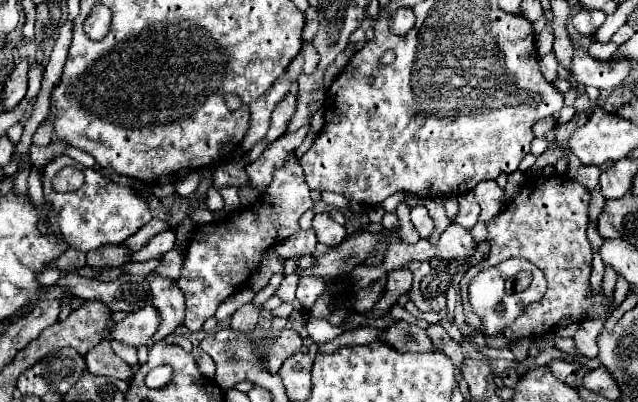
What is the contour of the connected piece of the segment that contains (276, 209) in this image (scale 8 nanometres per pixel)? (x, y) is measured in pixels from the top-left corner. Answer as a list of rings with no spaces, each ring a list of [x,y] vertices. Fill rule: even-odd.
[[[292,153],[284,167],[274,171],[272,183],[262,193],[262,197],[252,207],[242,207],[228,217],[204,225],[196,231],[192,243],[186,249],[184,267],[176,285],[182,289],[186,297],[186,321],[184,325],[190,331],[200,331],[204,321],[212,317],[218,305],[236,293],[242,283],[258,269],[262,253],[270,249],[274,243],[294,235],[300,231],[298,219],[304,211],[312,209],[314,203],[310,199],[310,189],[304,183],[304,171]]]

